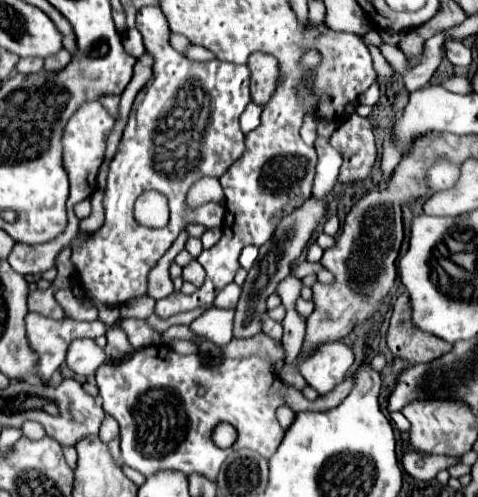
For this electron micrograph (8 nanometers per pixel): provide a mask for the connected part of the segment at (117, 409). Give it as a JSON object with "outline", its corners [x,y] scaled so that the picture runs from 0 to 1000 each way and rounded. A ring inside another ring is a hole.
{"outline":[[[308,696],[308,700],[278,708],[278,716],[253,728],[215,732],[203,744],[199,761],[203,761],[207,793],[215,801],[215,825],[232,833],[249,849],[249,861],[253,861],[257,934],[291,946],[303,958],[316,958],[333,946],[362,942],[391,958],[400,950],[416,950],[433,958],[437,966],[450,966],[467,926],[479,913],[479,905],[450,897],[441,885],[446,861],[462,849],[479,849],[500,869],[500,881],[483,897],[483,905],[521,901],[521,905],[550,913],[554,922],[567,922],[592,885],[592,861],[584,857],[579,837],[575,837],[575,825],[592,817],[588,765],[571,748],[571,736],[550,720],[533,720],[533,716],[508,720],[508,724],[467,720],[467,728],[458,732],[458,753],[450,753],[433,736],[425,736],[412,712],[379,716],[362,708],[354,696]],[[416,781],[429,781],[433,793],[412,797]]]}

